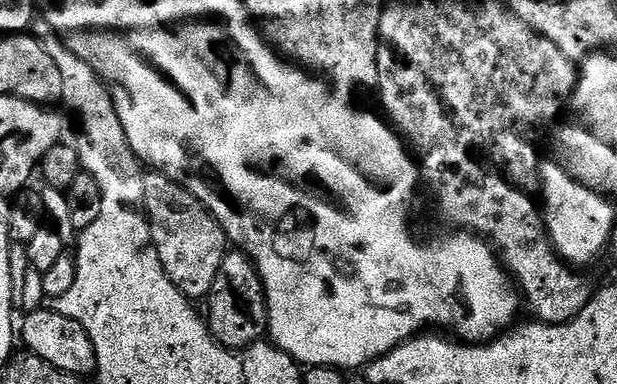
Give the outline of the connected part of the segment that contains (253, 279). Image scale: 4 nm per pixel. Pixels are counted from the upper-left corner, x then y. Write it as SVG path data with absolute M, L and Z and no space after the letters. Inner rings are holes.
M227 250L224 261L220 261L220 273L210 290L209 303L208 326L214 334L214 340L222 347L229 347L238 353L267 334L270 314L266 308L266 286L258 275L258 268L243 251Z

